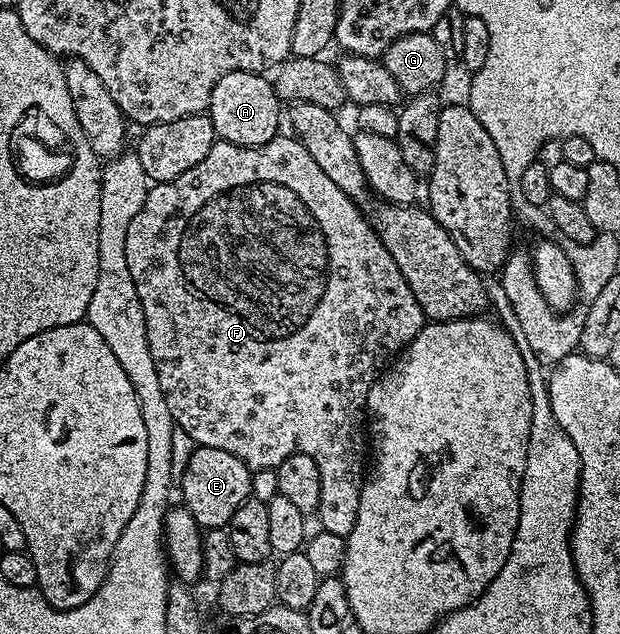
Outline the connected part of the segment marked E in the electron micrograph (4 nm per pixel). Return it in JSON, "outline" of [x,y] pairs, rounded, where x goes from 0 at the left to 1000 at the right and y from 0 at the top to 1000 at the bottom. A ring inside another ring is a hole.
{"outline":[[[316,703],[310,710],[313,715],[298,727],[298,741],[289,746],[289,778],[292,771],[292,784],[295,800],[305,811],[318,820],[326,836],[353,834],[368,830],[373,812],[379,812],[379,806],[385,806],[385,800],[394,790],[403,789],[408,776],[408,746],[392,730],[392,724],[379,724],[379,718],[373,718],[373,711],[353,711],[353,705],[327,705]]]}

